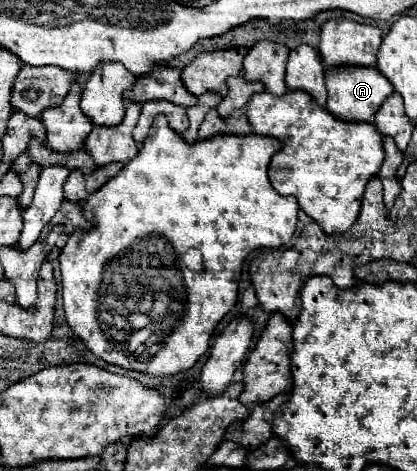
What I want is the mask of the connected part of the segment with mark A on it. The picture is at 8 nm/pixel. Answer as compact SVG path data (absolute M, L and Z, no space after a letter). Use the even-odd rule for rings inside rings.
M339 66L325 72L325 84L327 84L327 104L325 108L333 112L337 118L345 120L373 120L373 114L379 110L383 100L393 92L391 82L377 72L377 68L361 68L361 66Z

